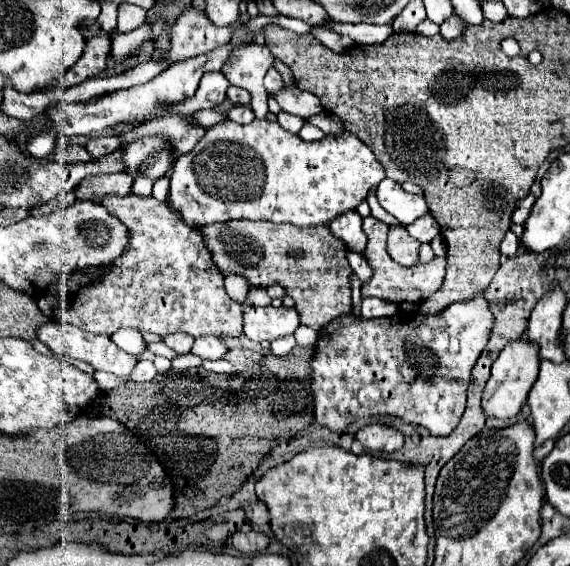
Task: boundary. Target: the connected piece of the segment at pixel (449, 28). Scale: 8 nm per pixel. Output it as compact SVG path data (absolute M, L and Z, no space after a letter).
M451 16L449 20L445 20L445 22L441 24L441 36L443 36L445 40L449 40L449 38L455 40L455 38L461 36L463 28L465 28L465 22L463 22L461 18L457 18L457 16Z

